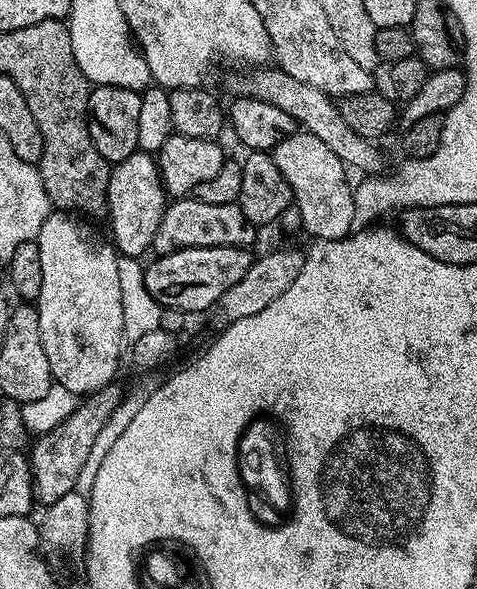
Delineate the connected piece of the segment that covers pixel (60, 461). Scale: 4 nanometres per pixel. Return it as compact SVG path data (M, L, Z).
M115 379L94 393L83 396L72 415L68 415L60 427L52 427L52 431L41 434L35 440L38 442L34 450L29 450L28 460L34 476L34 491L43 506L54 504L56 500L76 490L76 479L80 479L80 470L84 463L88 463L88 454L92 451L92 443L96 443L96 435L100 435L100 427L108 423L112 411L116 411L116 407L120 407L120 403L128 396L128 390L120 381Z

